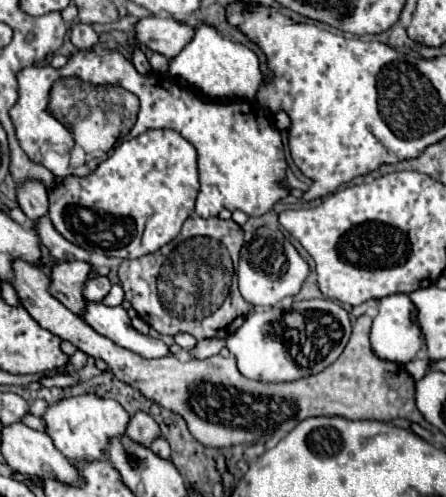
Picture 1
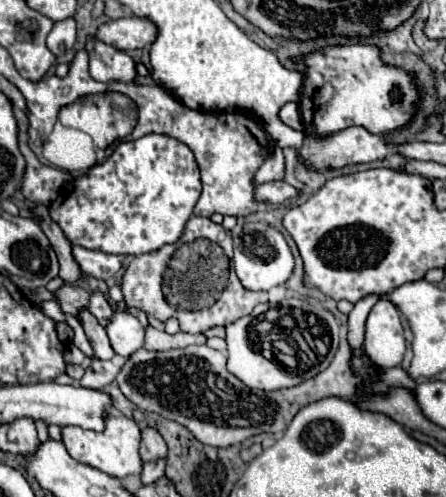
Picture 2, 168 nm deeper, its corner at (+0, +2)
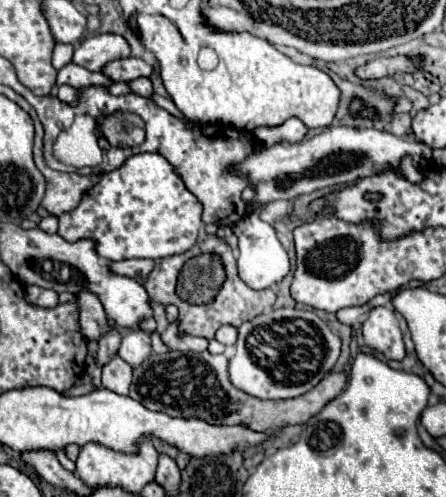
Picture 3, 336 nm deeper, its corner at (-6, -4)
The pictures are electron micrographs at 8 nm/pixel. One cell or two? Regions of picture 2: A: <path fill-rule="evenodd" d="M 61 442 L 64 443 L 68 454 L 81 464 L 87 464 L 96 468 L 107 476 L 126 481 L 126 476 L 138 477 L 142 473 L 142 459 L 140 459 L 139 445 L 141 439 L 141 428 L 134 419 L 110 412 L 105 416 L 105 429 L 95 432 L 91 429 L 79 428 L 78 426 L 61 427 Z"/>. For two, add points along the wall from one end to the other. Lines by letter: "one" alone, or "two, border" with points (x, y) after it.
A: one

